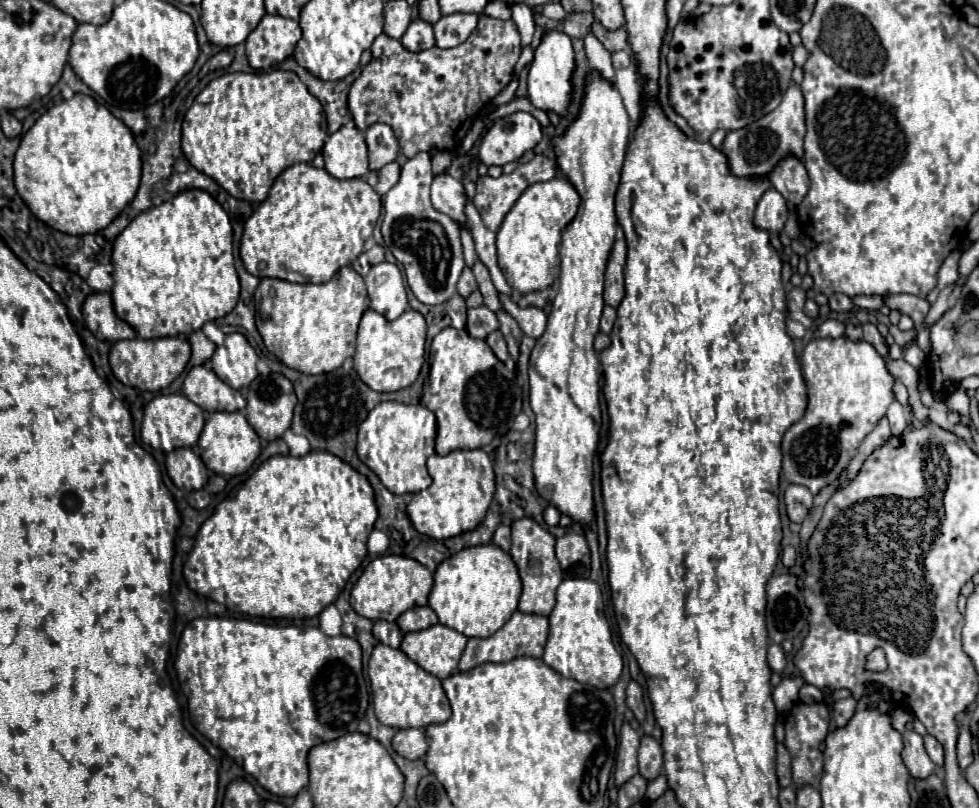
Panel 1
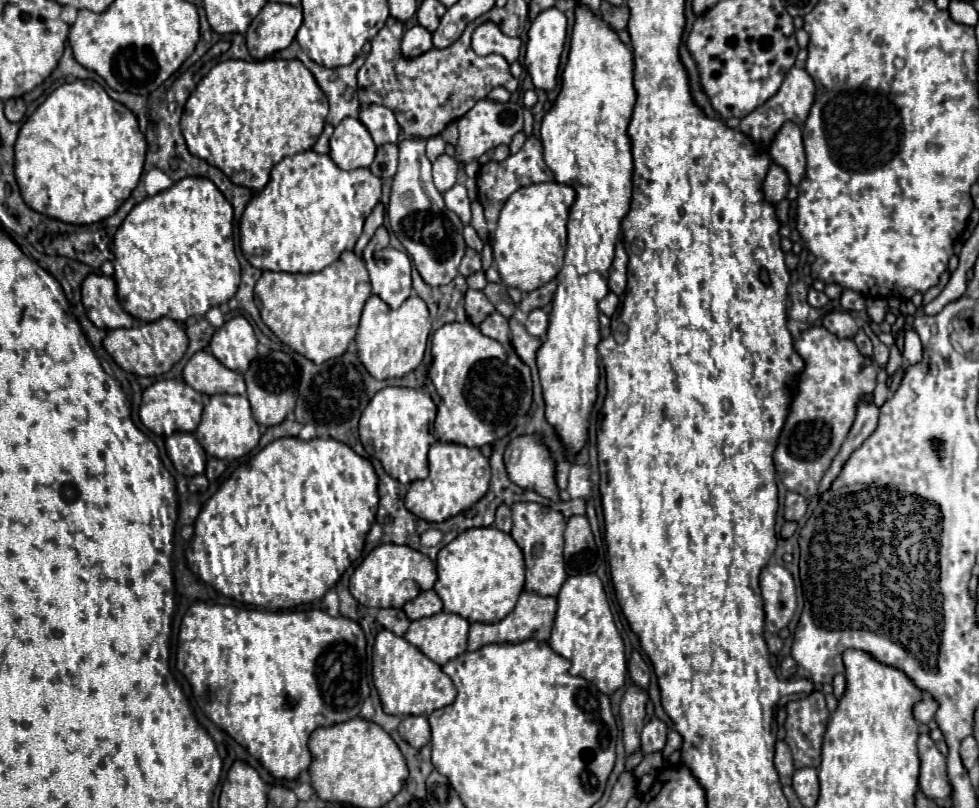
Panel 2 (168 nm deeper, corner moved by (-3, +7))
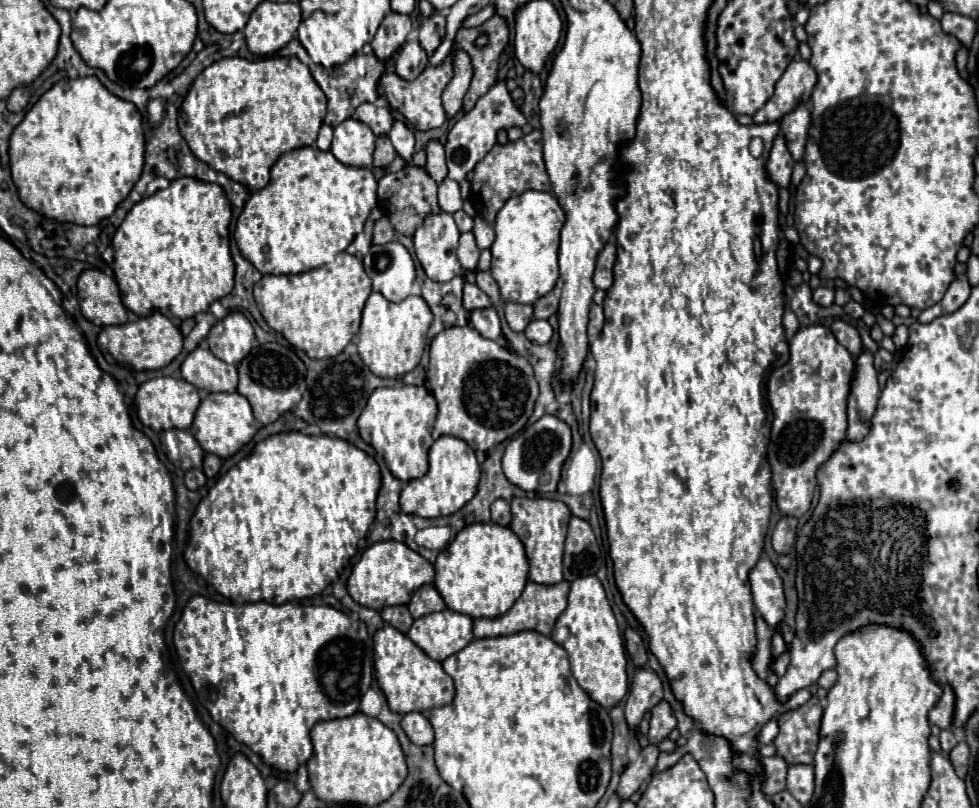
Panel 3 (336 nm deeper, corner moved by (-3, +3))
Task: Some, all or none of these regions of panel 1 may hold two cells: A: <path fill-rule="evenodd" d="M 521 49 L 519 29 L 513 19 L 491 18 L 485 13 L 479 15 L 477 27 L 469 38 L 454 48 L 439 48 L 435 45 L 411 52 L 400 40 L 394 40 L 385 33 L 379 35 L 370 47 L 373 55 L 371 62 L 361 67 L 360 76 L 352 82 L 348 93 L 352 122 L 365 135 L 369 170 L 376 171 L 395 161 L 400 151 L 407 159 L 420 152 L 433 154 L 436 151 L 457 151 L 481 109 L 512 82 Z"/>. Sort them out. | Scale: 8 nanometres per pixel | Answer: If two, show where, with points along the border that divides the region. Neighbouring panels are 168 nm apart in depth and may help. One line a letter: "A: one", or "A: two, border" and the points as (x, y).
A: two, border (364, 133), (374, 123), (386, 123), (392, 129), (400, 150)

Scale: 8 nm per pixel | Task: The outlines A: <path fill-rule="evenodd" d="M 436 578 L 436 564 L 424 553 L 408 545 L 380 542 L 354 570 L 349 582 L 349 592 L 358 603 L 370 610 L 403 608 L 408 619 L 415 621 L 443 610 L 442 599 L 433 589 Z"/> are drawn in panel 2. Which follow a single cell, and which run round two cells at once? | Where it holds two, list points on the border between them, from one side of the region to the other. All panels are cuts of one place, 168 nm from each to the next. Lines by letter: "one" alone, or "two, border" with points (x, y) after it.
A: two, border (432, 588), (423, 590), (408, 600), (403, 607)

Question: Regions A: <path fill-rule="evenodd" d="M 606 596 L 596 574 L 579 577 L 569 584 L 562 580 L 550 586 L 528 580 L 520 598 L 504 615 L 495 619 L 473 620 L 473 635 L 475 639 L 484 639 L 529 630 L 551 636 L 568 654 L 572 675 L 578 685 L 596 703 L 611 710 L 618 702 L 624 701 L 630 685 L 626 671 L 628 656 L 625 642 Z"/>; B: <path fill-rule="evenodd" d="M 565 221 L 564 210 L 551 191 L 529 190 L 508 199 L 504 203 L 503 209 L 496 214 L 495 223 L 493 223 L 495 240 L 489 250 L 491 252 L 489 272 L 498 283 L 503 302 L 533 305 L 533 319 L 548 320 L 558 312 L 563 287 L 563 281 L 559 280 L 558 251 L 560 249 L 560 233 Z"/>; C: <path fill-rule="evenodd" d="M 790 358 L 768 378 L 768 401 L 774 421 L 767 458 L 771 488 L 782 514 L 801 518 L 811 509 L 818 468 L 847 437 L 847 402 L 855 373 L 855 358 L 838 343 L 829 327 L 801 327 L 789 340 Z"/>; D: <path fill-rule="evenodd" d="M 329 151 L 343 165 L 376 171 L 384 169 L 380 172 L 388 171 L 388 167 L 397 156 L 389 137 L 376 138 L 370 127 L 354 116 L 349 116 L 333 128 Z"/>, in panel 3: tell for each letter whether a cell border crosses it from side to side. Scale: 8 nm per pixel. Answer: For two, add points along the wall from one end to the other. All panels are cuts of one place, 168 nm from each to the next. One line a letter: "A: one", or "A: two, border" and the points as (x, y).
A: two, border (569, 584), (565, 607), (557, 617), (550, 633), (551, 635)
B: two, border (558, 279), (548, 292), (540, 296), (532, 304)
C: one
D: two, border (377, 138), (374, 142), (372, 154), (372, 167), (374, 169)

